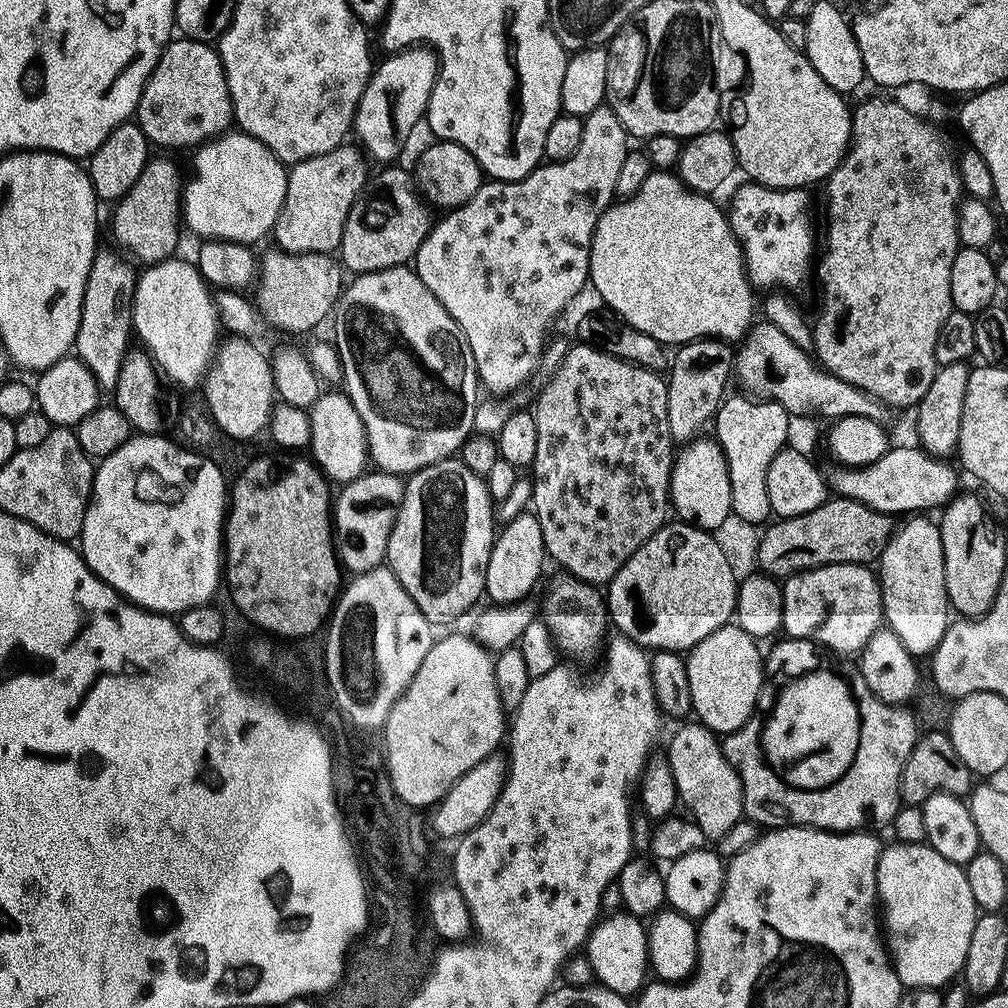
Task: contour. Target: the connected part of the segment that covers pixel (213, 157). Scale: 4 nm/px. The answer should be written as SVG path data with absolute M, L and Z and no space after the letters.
M229 130L223 136L218 136L214 140L209 140L195 149L196 157L192 160L192 173L187 173L186 183L182 188L182 220L194 235L200 236L204 240L229 240L235 244L245 246L255 245L255 240L260 240L264 235L271 233L276 226L276 219L282 210L282 202L286 198L286 186L288 185L288 174L285 165L274 153L262 142L258 142L254 137L246 135L239 130Z

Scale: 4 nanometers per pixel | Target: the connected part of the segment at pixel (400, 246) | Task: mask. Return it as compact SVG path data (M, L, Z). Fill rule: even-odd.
M396 166L381 167L384 169L369 179L354 206L350 206L350 214L346 214L338 260L347 271L349 268L349 273L381 272L407 265L432 228L434 216L428 213L429 205L418 195L413 173L392 167Z

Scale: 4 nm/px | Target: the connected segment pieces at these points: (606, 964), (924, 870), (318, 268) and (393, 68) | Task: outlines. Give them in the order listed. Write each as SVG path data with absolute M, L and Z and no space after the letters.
M619 910L613 916L605 915L588 935L586 955L591 975L596 976L603 987L619 996L632 998L646 983L650 965L648 963L648 934L646 924L639 916L633 916L625 910Z
M892 842L878 858L876 894L882 905L890 959L901 985L940 990L955 981L964 967L966 950L970 950L970 934L974 934L978 915L963 867L942 858L927 842Z
M271 250L258 260L254 285L254 303L265 325L284 332L308 332L333 315L342 291L342 268L331 255L323 252L281 252Z
M413 46L403 50L396 50L391 53L392 60L396 64L391 64L390 61L384 60L375 65L372 70L372 75L368 77L368 84L364 88L362 98L356 107L356 118L354 121L354 136L358 141L359 147L373 161L384 160L380 162L392 162L396 155L404 148L404 143L408 140L408 135L416 128L416 123L425 119L428 111L428 99L434 90L434 82L438 71L438 61L436 53L433 49L427 46Z

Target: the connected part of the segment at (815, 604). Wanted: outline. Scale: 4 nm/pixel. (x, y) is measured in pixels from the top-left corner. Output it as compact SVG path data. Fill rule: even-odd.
M831 564L795 572L783 581L782 587L782 632L785 637L812 640L841 658L852 658L864 651L872 635L882 627L884 607L880 582L869 565Z

